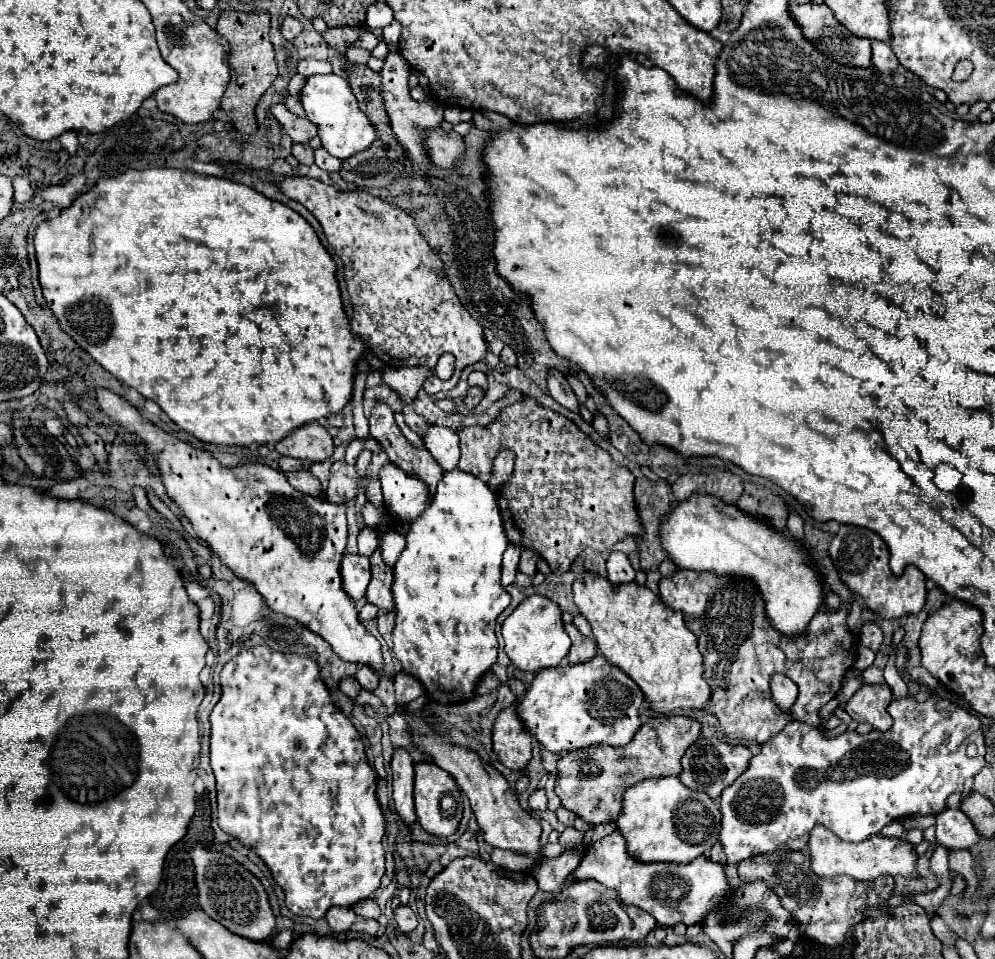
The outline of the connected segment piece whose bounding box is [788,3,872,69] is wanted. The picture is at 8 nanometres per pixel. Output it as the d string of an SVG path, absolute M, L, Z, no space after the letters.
M804 3L804 5L790 5L788 7L792 19L800 27L802 35L806 41L810 41L820 53L824 53L828 59L842 63L842 65L854 65L854 67L872 67L872 49L870 49L870 39L862 39L852 35L842 23L836 21L832 9L828 5L816 5L816 3Z

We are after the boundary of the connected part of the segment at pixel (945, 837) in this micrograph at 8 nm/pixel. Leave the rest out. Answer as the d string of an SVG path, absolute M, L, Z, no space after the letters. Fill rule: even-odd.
M946 809L936 819L936 839L947 849L959 849L959 845L975 845L978 841L978 833L972 821L960 809Z

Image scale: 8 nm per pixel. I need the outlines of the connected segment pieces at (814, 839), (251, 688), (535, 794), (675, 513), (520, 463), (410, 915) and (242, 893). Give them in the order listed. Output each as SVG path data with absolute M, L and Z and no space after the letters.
M816 825L810 831L808 839L808 853L810 853L810 869L824 879L836 879L842 875L854 877L858 881L874 881L884 875L902 875L902 877L916 877L916 851L914 845L910 845L904 839L888 839L882 835L868 837L860 845L844 843L840 837L836 837L828 827Z
M252 647L252 649L240 651L236 657L232 657L224 665L224 669L220 673L220 687L222 687L222 697L210 713L210 761L212 761L212 771L216 775L216 787L218 787L218 823L220 823L220 827L230 837L238 837L246 847L252 847L262 857L262 861L272 871L274 881L286 893L286 907L296 915L308 915L308 917L320 919L334 905L352 907L354 903L368 899L380 887L380 879L386 871L385 852L382 845L384 815L382 815L382 809L380 809L380 803L376 797L378 777L366 759L366 751L364 751L360 733L350 723L350 719L338 707L334 707L330 691L326 689L324 681L318 677L316 661L312 661L310 657L304 657L304 655L278 653L268 647Z
M544 789L532 791L532 795L530 795L530 799L528 799L528 805L530 805L530 809L534 809L534 811L546 811L546 793L544 793Z
M692 493L688 499L678 501L678 505L672 507L672 511L660 519L660 545L668 553L668 559L678 569L688 569L696 573L730 575L730 577L742 577L752 581L764 599L764 611L770 625L788 639L802 635L808 623L812 621L812 617L824 605L826 581L814 563L812 551L798 539L784 535L784 531L778 531L772 525L772 521L744 513L736 505L728 505L716 495Z
M524 395L520 401L504 407L496 421L484 427L474 425L458 429L458 437L462 451L458 469L472 473L486 483L492 479L496 455L502 449L514 451L514 471L510 479L496 491L506 537L512 545L536 551L544 561L548 561L550 569L556 575L564 573L570 563L578 557L578 553L586 547L592 547L594 551L610 551L622 537L642 533L632 497L634 475L626 467L618 465L586 433L582 433L574 421L552 409L542 407L534 397Z
M400 905L394 911L394 917L396 917L396 923L398 923L398 927L400 927L402 933L412 933L416 929L416 925L418 925L416 915L414 915L414 911L410 907L402 907Z
M194 845L192 863L196 871L198 903L214 921L224 925L232 933L238 933L252 941L264 941L272 935L272 931L276 929L276 917L268 903L268 893L256 875L252 875L230 855L206 849L202 845Z

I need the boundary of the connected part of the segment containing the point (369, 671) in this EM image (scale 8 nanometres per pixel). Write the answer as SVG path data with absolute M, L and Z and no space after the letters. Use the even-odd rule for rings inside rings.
M362 665L362 667L358 669L356 679L358 679L358 683L360 683L364 689L368 689L368 691L374 691L376 685L378 685L378 675L376 675L376 671L374 671L372 667L368 667L368 665Z

